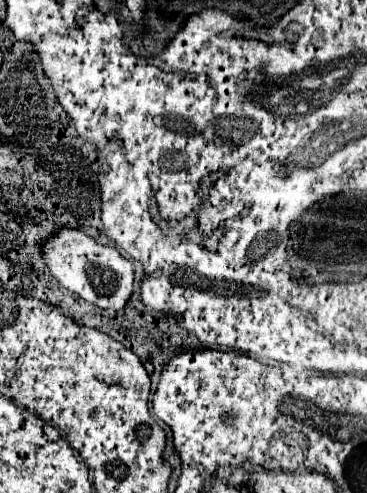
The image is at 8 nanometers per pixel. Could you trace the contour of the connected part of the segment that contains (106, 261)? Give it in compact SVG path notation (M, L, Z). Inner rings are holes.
M56 228L42 246L42 256L56 280L86 302L102 310L122 310L128 304L134 286L134 264L122 258L116 248L98 244L82 230Z

